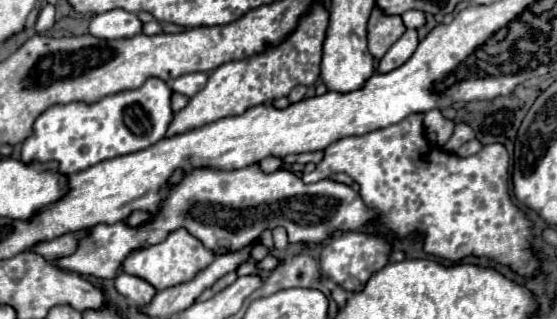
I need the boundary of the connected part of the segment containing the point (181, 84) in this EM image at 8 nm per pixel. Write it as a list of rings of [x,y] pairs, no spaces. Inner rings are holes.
[[[188,73],[188,75],[180,75],[172,81],[172,89],[176,93],[182,93],[186,97],[192,97],[196,95],[208,81],[208,75],[206,73]]]

